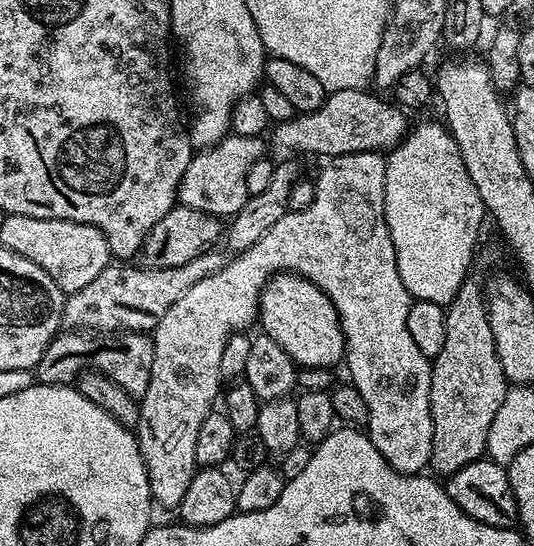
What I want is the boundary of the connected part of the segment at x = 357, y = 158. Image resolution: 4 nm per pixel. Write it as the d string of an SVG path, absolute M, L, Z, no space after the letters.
M362 151L361 153L336 155L328 158L324 163L327 164L320 169L319 176L314 176L313 179L315 196L313 197L313 205L309 205L309 209L288 211L286 215L281 217L281 221L277 221L277 225L273 225L273 229L269 229L269 233L265 233L265 237L261 237L261 241L257 241L249 249L238 252L234 257L228 258L220 271L214 271L209 277L197 281L197 285L193 285L184 295L177 297L177 301L173 301L173 305L169 305L169 313L162 315L154 324L153 373L149 373L149 389L145 389L145 393L138 400L140 419L137 426L137 438L139 440L139 448L141 449L141 457L145 461L145 469L149 477L151 497L158 506L160 503L163 507L175 509L178 508L181 497L185 497L185 493L189 489L189 481L193 481L197 470L195 462L197 457L197 432L201 430L201 421L205 421L205 417L216 406L217 400L221 395L219 370L221 369L221 352L225 349L225 341L229 341L231 335L246 332L248 330L247 326L250 323L254 324L258 320L259 298L263 292L263 286L271 280L272 275L280 273L300 275L305 277L310 283L318 283L321 293L325 293L325 297L329 297L329 301L333 301L341 321L343 345L349 352L349 363L351 359L349 382L355 386L357 393L361 393L361 397L365 397L365 405L367 406L365 430L367 436L373 441L373 445L377 445L377 453L381 453L381 457L385 457L385 461L389 461L389 465L393 465L393 469L397 469L399 475L417 475L426 472L431 466L433 417L431 416L429 389L431 388L432 360L425 353L421 353L421 349L417 349L417 345L413 345L413 337L409 334L409 329L407 328L409 309L413 300L411 294L405 289L405 281L401 281L401 273L397 273L397 253L393 249L393 237L389 237L389 225L385 221L385 169L387 168L387 155L381 151Z

